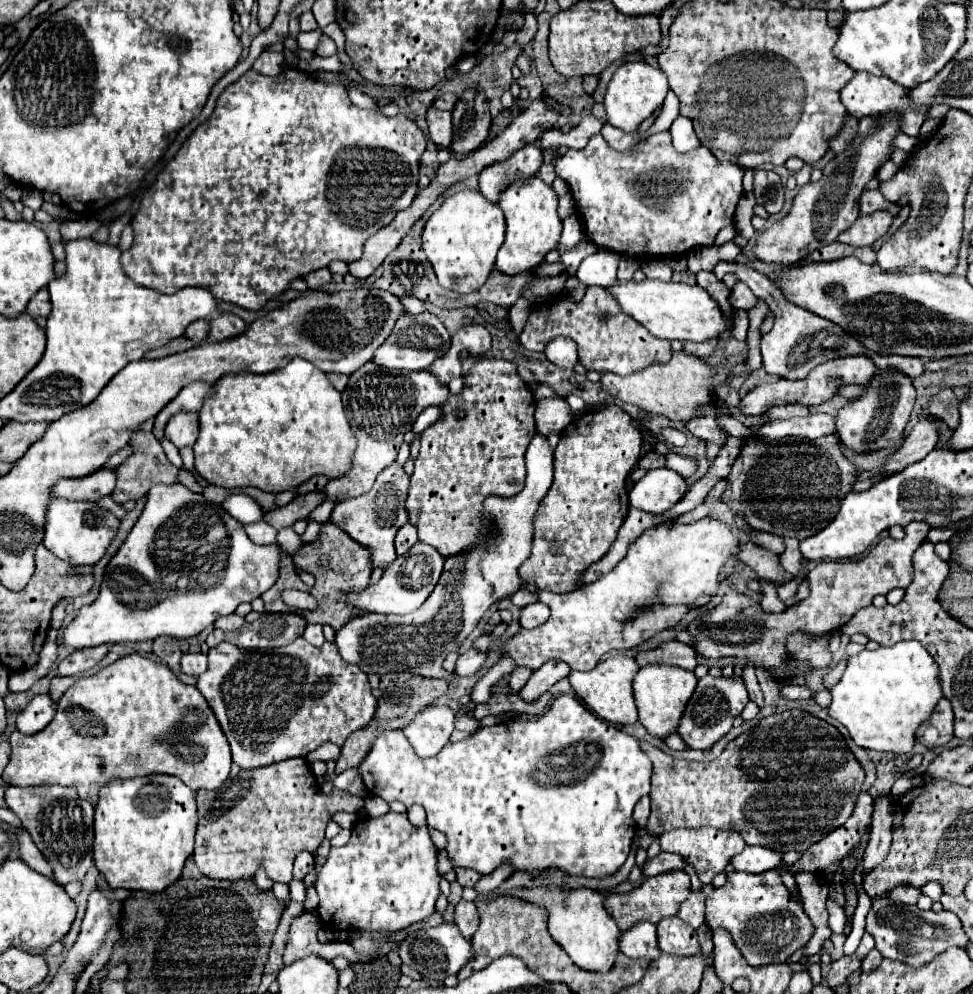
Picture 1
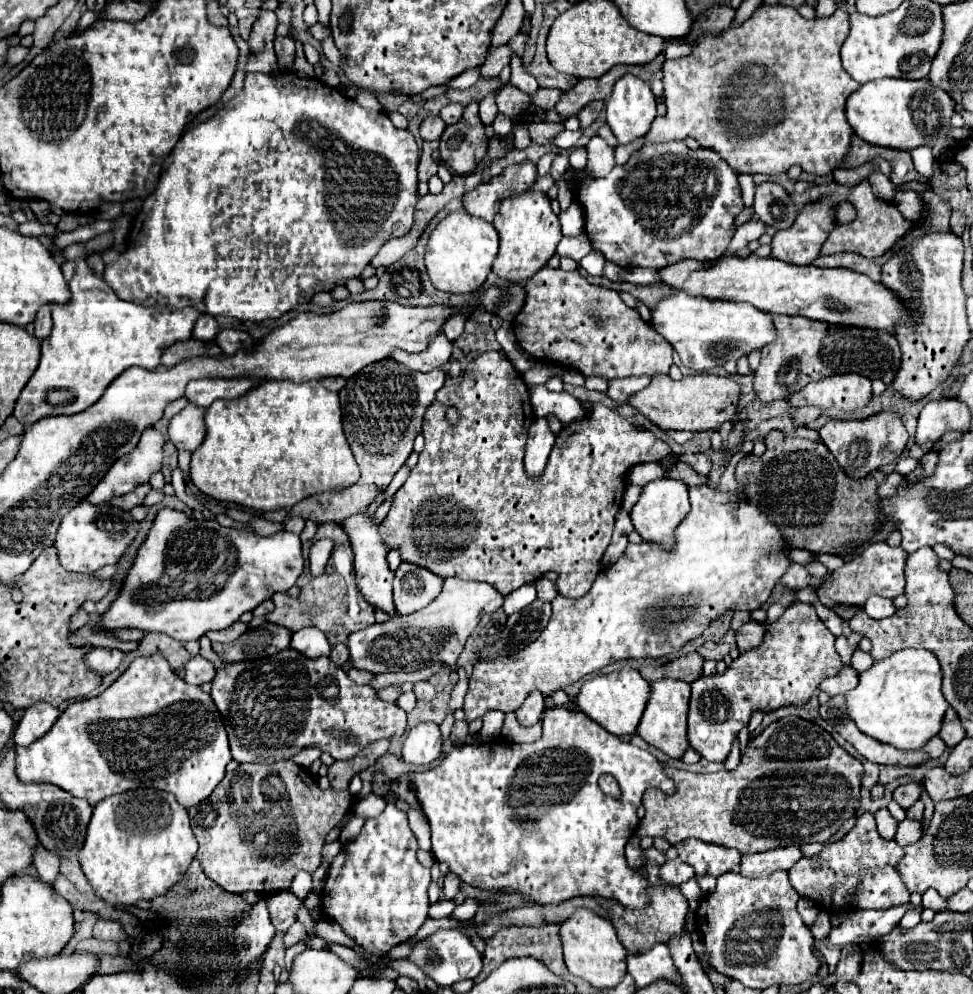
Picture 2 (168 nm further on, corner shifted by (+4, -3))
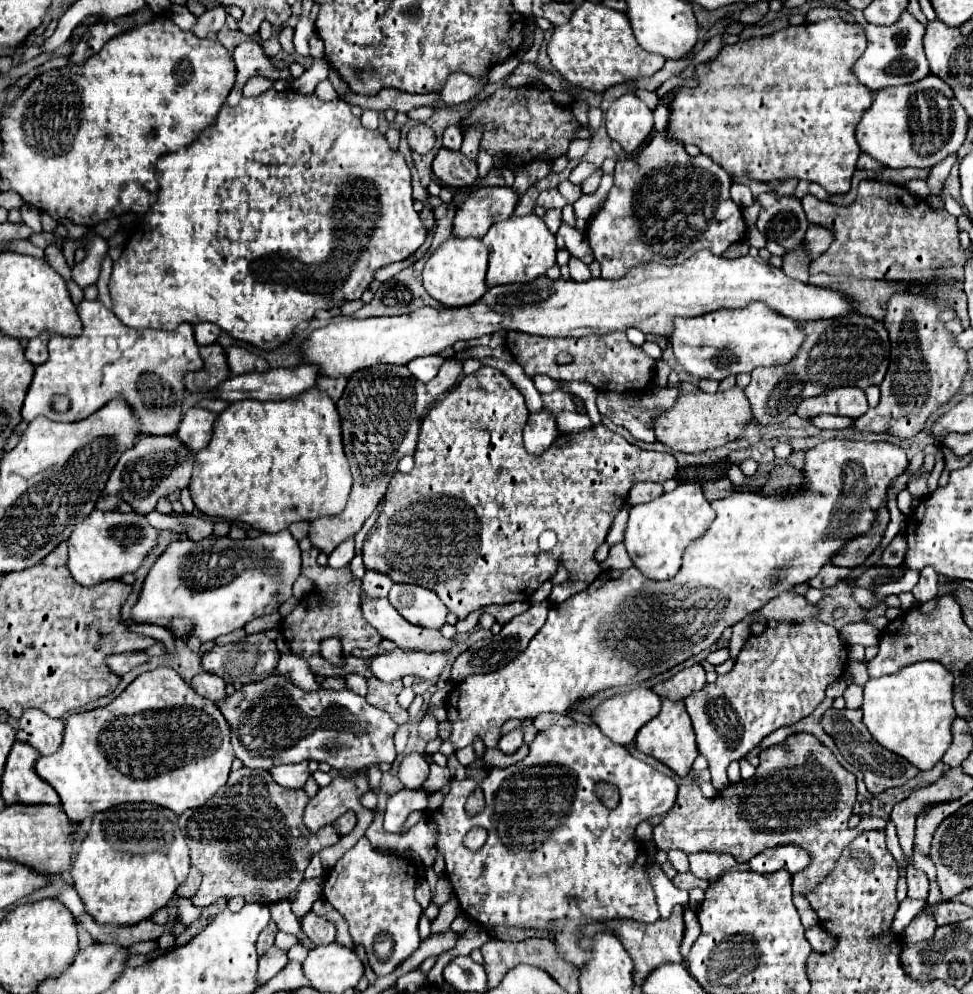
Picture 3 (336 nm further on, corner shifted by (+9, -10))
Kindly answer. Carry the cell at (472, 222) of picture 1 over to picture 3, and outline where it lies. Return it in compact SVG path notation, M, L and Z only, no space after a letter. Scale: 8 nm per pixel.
M449 237L425 263L423 269L423 285L427 293L443 303L445 307L465 307L469 303L477 303L485 291L485 273L487 273L487 257L489 251L481 239L457 239Z

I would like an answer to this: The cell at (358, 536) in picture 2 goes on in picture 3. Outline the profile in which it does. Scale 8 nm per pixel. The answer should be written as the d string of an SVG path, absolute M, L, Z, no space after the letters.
M363 595L361 603L363 603L363 617L379 631L383 639L393 641L401 649L435 653L435 651L445 651L457 643L455 637L445 639L441 631L431 631L407 623L387 599L373 601Z

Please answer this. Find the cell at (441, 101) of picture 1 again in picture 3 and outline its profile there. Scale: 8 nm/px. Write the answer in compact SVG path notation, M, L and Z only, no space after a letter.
M457 125L445 129L445 133L443 133L443 147L451 149L451 151L459 151L461 149L461 141L463 141L463 135L461 135L461 129Z

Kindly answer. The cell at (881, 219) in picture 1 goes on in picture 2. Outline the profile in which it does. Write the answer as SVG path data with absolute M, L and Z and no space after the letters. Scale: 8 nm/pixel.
M862 180L860 184L856 184L850 190L848 200L852 200L852 204L856 206L858 216L854 222L842 224L830 232L828 240L822 246L822 252L820 252L822 256L838 254L838 252L854 252L854 254L862 254L866 258L876 258L876 256L882 256L888 248L892 248L894 242L912 226L912 222L902 218L902 214L898 212L898 208L894 204L884 202L872 194L868 180Z

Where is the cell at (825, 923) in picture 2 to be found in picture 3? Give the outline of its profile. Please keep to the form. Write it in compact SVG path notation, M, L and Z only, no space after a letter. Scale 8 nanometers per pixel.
M797 733L789 737L785 743L775 745L759 755L759 767L753 779L739 781L735 785L729 785L727 789L719 791L715 799L705 799L701 795L699 785L681 785L679 797L673 805L673 809L665 815L663 823L653 829L653 839L659 849L671 851L681 849L685 853L697 853L697 851L719 851L719 853L731 853L737 863L751 861L757 853L769 847L779 845L799 845L811 853L811 865L792 877L793 903L801 915L801 923L805 927L811 927L817 923L815 911L809 907L805 893L815 889L819 881L823 881L829 871L833 871L843 847L849 845L851 839L855 839L861 831L859 827L849 829L847 821L853 813L855 805L855 775L849 773L839 765L835 755L811 733Z

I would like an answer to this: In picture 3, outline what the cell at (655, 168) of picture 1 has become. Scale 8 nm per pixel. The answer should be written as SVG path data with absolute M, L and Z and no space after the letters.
M655 135L651 153L645 149L637 157L637 161L617 161L615 185L611 187L605 205L595 213L593 221L587 227L587 239L595 253L595 259L601 265L601 277L621 279L635 265L649 261L661 265L681 265L701 249L709 249L713 255L723 255L727 247L743 241L747 225L743 221L741 209L729 195L731 183L731 175L727 175L721 165L711 161L707 155L687 155L683 143L667 139L667 135Z

